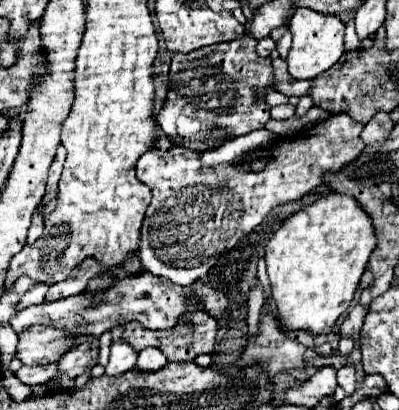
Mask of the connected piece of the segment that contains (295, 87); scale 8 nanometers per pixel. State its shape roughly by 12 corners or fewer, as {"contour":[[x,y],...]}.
{"contour":[[273,62],[273,88],[285,96],[305,96],[311,80],[287,74],[287,62]]}

